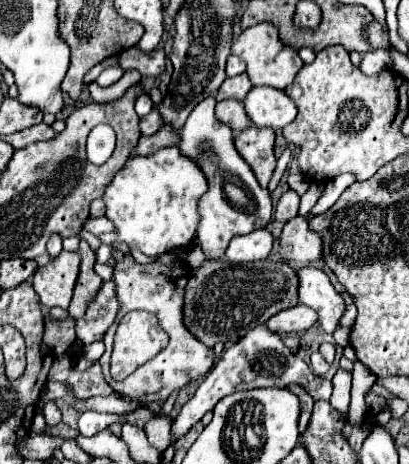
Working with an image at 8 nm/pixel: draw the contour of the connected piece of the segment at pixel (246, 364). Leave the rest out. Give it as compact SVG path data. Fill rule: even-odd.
M265 324L253 328L251 332L245 334L245 338L241 338L237 344L233 344L231 348L227 348L221 354L219 362L203 378L203 382L199 384L193 398L183 404L181 412L175 416L173 426L171 426L171 444L175 444L179 438L183 438L191 430L191 426L197 424L203 418L203 414L207 410L215 408L215 404L221 398L225 398L233 392L239 392L239 390L249 390L249 388L263 388L263 386L285 388L291 382L305 388L315 400L329 400L331 388L333 388L331 382L317 378L309 370L309 366L283 344L279 334L273 334L271 330L265 330Z

